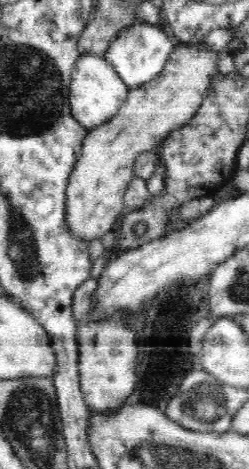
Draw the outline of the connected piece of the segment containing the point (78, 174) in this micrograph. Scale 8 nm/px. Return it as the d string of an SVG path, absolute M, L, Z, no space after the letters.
M176 41L176 47L167 63L165 64L164 70L158 75L155 76L153 80L147 83L143 83L142 86L132 87L128 89L126 102L123 103L121 107L117 110L117 113L101 125L95 126L88 130L85 139L83 140L83 145L81 151L78 153L78 158L76 164L74 165L73 171L71 172L69 183L67 184L66 189L66 203L65 203L65 225L67 225L67 230L73 234L75 239L87 240L88 243L95 238L99 238L105 233L111 231L111 227L118 225L117 219L121 217L121 213L123 213L123 207L125 206L124 202L124 193L127 191L127 187L129 187L129 183L131 180L136 177L135 172L133 171L133 167L135 167L135 157L137 155L141 155L147 151L157 151L159 145L167 139L167 135L171 133L171 131L175 131L175 129L179 129L179 127L183 127L183 125L187 125L191 118L195 115L196 111L201 107L201 103L203 103L203 99L207 97L207 91L209 91L209 87L211 85L211 77L218 73L217 63L219 61L219 54L216 51L212 51L210 47L206 47L203 42L197 43L185 43Z

